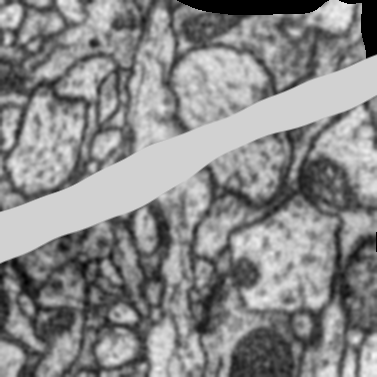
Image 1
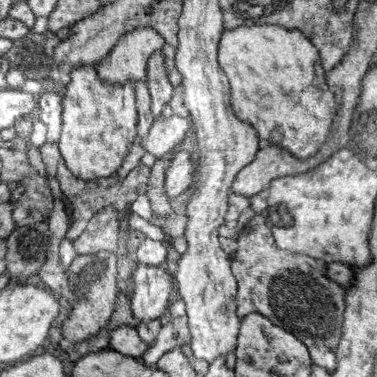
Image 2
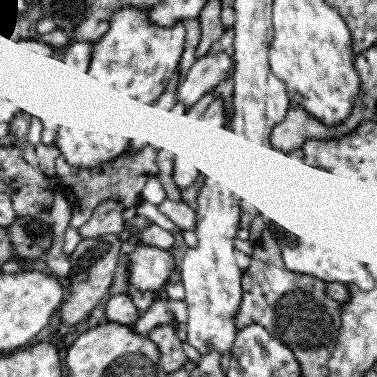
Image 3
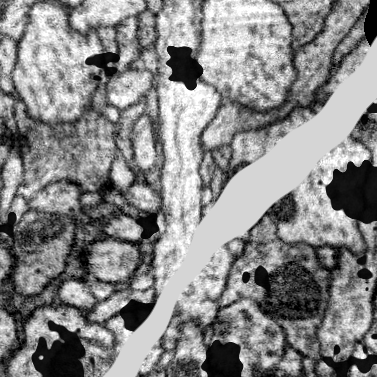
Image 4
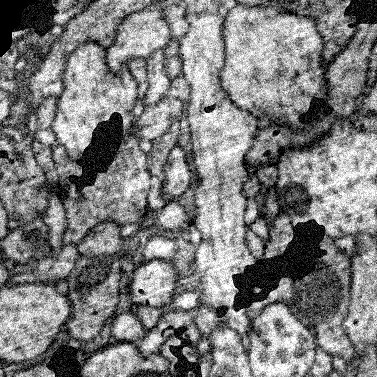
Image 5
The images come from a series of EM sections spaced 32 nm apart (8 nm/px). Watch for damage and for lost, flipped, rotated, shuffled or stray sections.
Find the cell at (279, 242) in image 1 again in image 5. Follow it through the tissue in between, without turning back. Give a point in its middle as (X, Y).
(331, 188)

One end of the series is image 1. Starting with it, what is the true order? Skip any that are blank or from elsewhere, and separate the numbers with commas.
1, 2, 3, 4, 5

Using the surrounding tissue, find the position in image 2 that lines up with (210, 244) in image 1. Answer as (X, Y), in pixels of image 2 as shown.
(249, 186)

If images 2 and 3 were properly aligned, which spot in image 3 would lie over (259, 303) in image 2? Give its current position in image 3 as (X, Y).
(260, 317)

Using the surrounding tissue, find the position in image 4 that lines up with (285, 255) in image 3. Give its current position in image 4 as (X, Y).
(280, 227)

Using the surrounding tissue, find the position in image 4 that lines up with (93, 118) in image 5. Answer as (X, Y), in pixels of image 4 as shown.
(53, 72)

